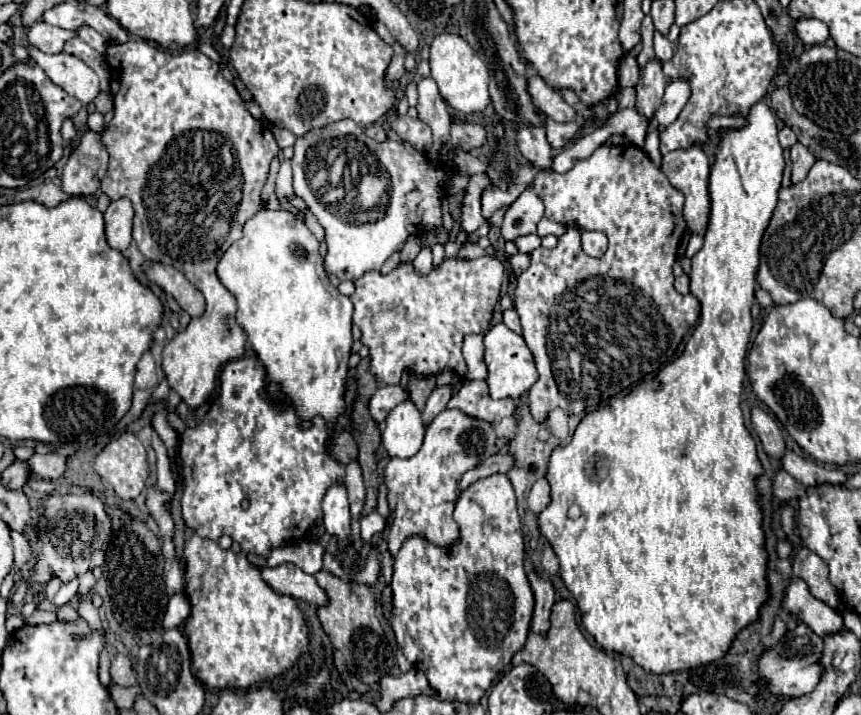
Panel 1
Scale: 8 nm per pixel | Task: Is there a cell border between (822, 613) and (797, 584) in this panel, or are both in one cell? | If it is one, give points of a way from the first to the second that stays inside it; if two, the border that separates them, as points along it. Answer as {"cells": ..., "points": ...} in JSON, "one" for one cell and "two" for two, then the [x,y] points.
{"cells":"one","points":[[810,600]]}

